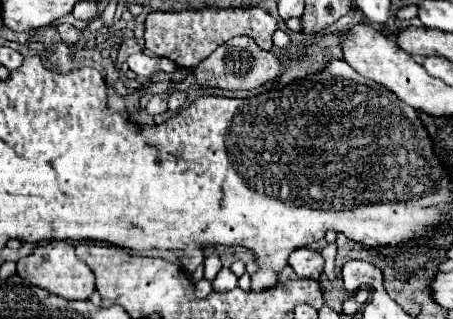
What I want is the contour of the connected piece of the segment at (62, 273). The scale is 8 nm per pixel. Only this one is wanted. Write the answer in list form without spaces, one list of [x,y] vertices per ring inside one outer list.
[[[50,241],[46,245],[38,245],[30,255],[18,261],[18,275],[64,299],[88,299],[96,289],[94,273],[76,257],[74,245],[70,245],[68,241]]]

